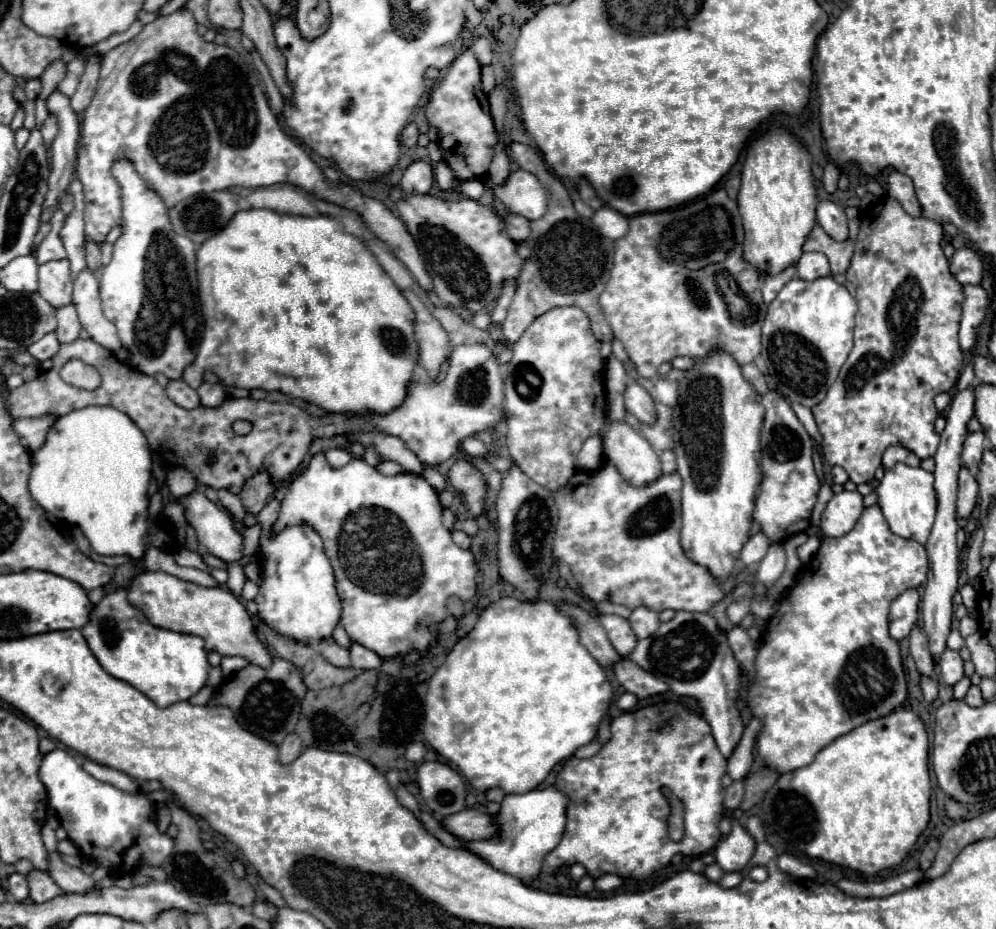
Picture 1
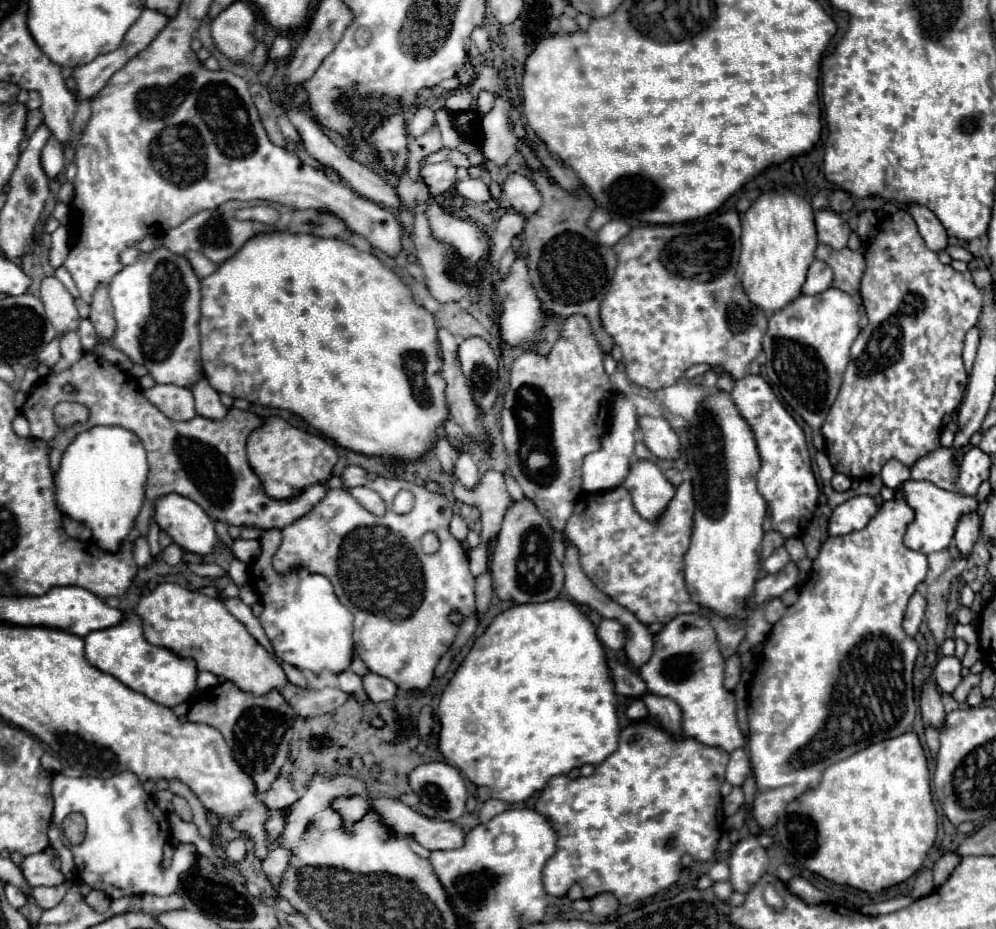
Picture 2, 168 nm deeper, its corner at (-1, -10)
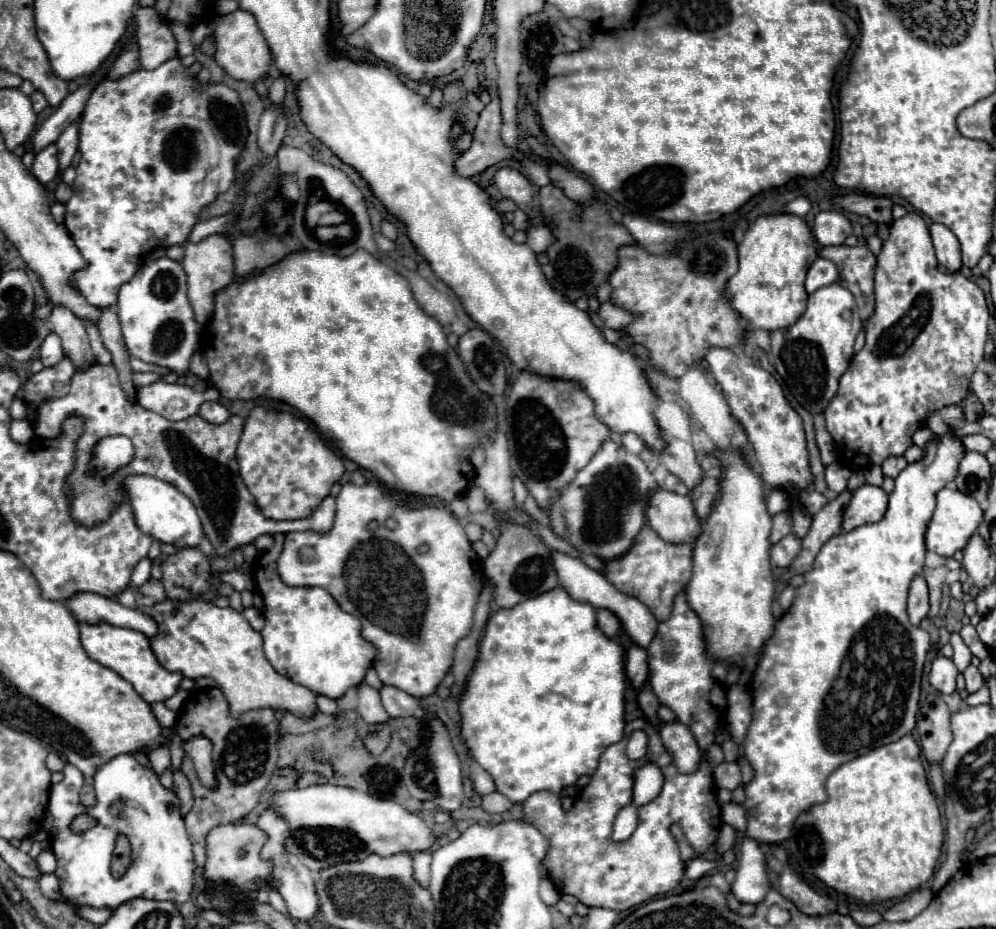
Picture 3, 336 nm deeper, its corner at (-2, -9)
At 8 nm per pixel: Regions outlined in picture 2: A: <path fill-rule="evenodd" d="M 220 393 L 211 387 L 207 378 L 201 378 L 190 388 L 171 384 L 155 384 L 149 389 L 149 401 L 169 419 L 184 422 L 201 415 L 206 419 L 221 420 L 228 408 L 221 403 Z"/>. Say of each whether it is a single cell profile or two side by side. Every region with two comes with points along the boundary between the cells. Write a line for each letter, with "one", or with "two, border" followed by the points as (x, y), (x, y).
A: two, border (191, 387), (194, 408), (197, 414)

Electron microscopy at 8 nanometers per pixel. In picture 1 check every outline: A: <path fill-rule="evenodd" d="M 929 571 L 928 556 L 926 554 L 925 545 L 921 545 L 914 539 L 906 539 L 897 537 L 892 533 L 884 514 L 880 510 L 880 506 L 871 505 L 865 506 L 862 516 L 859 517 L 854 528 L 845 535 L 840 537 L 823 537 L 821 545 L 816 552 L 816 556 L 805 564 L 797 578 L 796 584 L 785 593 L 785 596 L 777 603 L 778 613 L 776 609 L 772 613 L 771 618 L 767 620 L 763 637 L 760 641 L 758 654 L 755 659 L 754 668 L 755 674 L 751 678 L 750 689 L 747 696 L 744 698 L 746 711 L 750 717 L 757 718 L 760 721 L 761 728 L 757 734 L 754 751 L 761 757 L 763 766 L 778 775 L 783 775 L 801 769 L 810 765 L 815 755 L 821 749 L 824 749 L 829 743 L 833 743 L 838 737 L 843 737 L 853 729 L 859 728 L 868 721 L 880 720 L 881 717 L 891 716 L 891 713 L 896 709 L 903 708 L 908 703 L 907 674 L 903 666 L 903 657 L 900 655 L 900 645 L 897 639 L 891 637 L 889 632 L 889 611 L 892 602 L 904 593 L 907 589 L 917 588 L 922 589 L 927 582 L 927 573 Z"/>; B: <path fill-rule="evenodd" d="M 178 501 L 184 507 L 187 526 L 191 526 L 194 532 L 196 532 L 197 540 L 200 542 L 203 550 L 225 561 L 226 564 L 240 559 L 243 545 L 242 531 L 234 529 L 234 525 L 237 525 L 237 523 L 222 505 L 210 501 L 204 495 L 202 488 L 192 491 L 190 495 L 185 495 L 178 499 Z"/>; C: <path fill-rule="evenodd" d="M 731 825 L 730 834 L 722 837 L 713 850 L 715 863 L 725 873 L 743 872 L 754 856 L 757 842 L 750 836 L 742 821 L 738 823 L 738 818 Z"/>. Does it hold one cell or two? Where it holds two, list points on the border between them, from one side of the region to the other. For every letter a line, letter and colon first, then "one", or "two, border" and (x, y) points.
A: one
B: one
C: one

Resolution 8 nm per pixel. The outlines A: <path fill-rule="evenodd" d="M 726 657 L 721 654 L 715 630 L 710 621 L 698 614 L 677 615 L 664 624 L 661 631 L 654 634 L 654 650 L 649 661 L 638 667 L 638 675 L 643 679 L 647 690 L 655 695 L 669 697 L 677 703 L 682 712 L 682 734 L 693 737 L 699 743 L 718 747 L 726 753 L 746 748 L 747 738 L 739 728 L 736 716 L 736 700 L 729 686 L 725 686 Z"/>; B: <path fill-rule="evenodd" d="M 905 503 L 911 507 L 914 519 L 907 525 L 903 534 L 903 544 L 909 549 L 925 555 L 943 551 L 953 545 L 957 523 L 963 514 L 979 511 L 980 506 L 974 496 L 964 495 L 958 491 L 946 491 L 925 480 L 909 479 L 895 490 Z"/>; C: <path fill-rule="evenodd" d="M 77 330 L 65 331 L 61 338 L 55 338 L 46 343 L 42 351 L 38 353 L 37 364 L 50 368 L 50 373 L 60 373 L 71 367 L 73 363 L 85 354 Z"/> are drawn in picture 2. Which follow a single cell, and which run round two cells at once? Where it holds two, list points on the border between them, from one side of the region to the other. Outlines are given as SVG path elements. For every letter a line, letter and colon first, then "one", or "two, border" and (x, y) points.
A: one
B: one
C: two, border (59, 338), (60, 357), (49, 367)

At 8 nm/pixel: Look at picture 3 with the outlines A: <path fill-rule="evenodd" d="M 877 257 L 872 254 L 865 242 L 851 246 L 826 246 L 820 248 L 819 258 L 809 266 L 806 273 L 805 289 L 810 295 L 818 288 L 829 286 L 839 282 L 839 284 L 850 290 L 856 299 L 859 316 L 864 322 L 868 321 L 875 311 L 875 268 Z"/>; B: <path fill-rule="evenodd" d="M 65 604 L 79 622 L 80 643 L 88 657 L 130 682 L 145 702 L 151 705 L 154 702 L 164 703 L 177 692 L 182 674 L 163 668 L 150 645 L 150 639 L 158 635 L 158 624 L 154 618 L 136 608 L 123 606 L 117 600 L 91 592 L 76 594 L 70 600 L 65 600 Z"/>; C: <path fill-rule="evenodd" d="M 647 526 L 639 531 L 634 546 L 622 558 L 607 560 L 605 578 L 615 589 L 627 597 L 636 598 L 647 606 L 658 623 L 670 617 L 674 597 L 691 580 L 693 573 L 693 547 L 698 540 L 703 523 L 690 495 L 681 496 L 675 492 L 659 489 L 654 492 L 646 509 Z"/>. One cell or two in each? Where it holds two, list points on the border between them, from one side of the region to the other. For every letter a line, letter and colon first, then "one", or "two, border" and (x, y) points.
A: two, border (819, 257), (825, 257), (834, 264), (838, 272), (838, 281)
B: two, border (79, 622), (104, 622), (118, 627), (136, 629), (149, 639)
C: two, border (647, 525), (665, 541), (677, 544), (679, 542), (688, 543), (691, 546)

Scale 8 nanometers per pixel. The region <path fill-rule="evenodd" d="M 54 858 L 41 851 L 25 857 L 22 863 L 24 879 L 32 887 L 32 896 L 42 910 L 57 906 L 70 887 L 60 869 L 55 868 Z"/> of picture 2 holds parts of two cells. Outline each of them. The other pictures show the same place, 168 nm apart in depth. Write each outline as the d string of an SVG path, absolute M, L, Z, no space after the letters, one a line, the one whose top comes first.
M47 851L24 858L22 872L30 887L55 887L67 882L60 869L55 868L54 858Z
M69 882L57 885L55 887L34 887L32 896L42 910L51 909L61 902L70 887Z

